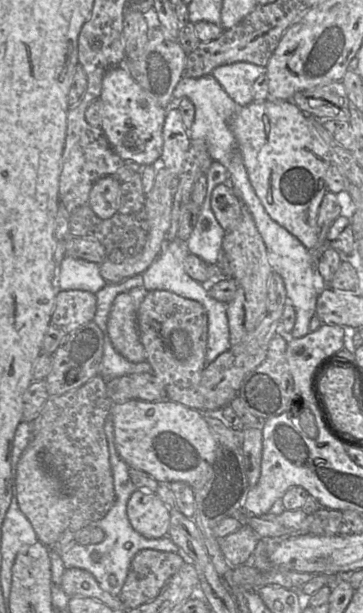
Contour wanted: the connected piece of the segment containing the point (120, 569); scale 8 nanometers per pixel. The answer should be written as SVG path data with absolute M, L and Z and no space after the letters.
M112 414L105 422L105 434L109 447L115 502L105 517L88 525L101 528L105 533L105 538L98 544L91 543L81 545L76 541L71 542L61 549L60 554L65 568L79 568L90 572L104 591L113 596L119 596L126 580L131 561L138 552L145 549L153 549L164 552L170 552L171 550L175 553L179 553L180 548L168 536L149 539L139 534L131 526L127 516L127 503L137 488L129 476L130 467L119 456L116 450Z

